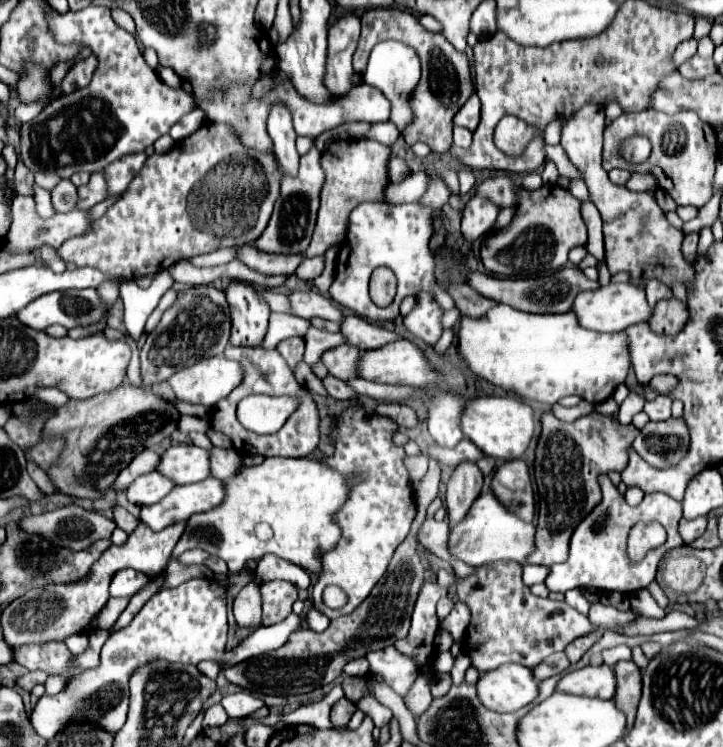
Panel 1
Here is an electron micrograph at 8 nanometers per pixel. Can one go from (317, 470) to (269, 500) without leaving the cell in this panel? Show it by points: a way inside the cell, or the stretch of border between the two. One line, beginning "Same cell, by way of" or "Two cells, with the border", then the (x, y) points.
Same cell, by way of (293, 484)

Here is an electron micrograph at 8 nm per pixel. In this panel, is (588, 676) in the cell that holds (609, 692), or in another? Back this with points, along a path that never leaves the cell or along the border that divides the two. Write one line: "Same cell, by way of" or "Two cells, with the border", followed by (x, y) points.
Same cell, by way of (602, 679)

